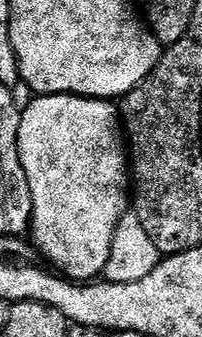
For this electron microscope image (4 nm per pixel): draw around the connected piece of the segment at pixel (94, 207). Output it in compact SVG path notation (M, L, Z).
M41 94L33 97L30 105L21 109L22 121L20 122L20 134L18 135L18 149L20 150L20 162L24 174L28 178L28 190L32 196L32 218L29 231L32 235L32 244L38 248L55 264L57 271L67 280L75 282L94 282L106 271L106 263L112 250L112 238L120 226L123 216L127 215L132 204L132 168L128 163L128 144L124 139L124 125L120 119L120 112L109 100L95 100L89 96L44 96Z

